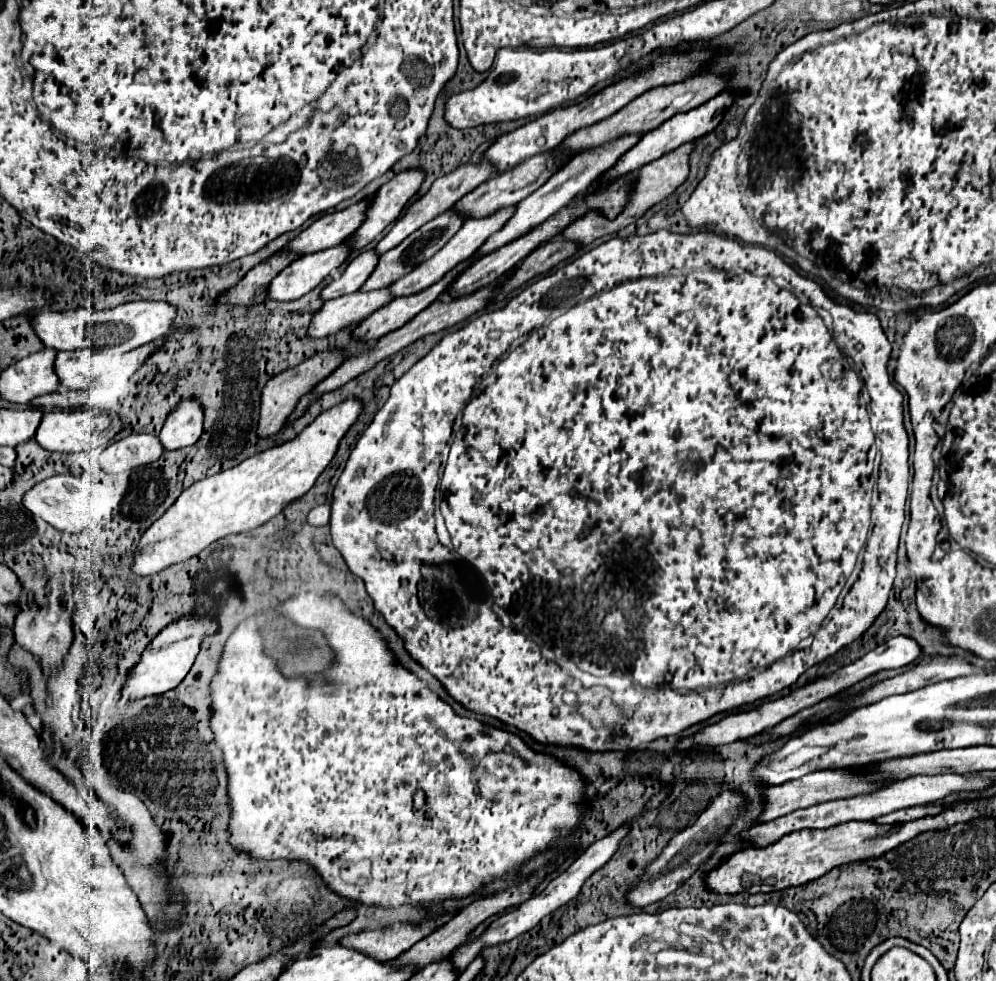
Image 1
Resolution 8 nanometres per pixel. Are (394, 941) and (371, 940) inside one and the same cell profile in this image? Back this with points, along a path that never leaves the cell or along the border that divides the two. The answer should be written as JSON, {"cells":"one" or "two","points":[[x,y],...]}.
{"cells":"one","points":[[382,948]]}

